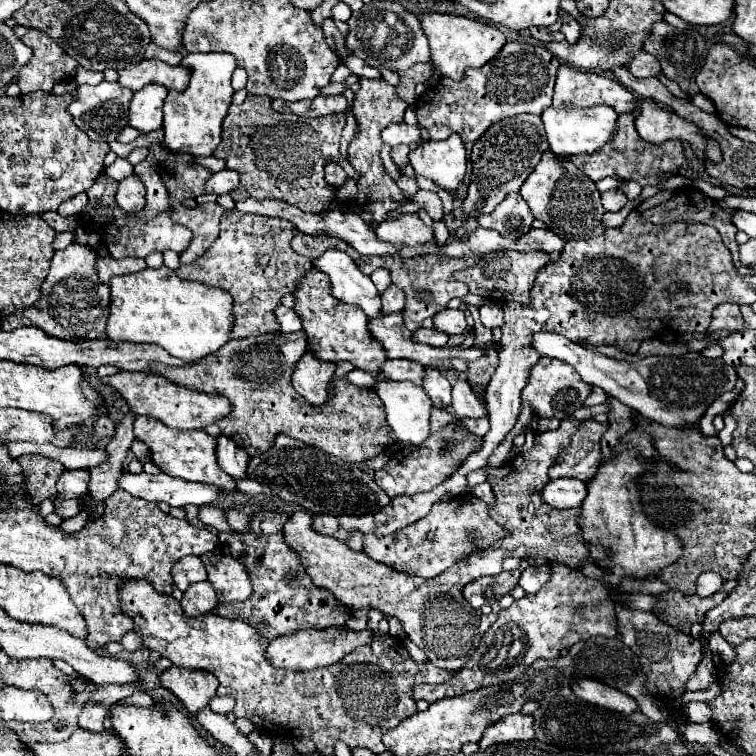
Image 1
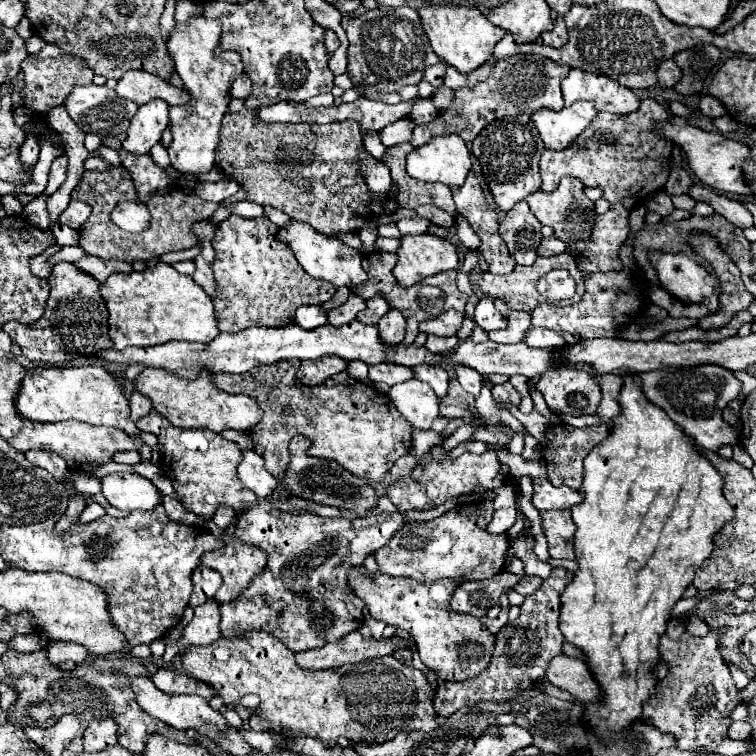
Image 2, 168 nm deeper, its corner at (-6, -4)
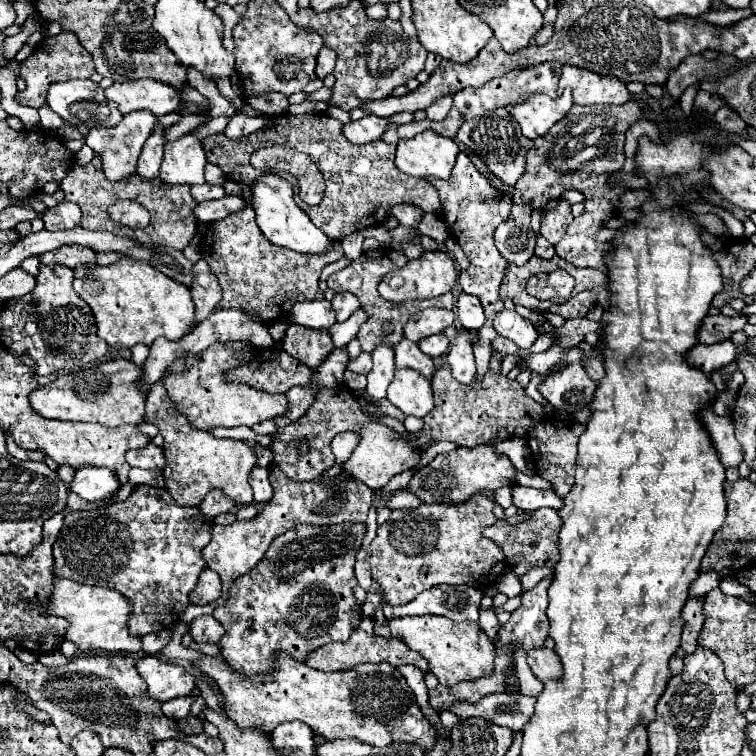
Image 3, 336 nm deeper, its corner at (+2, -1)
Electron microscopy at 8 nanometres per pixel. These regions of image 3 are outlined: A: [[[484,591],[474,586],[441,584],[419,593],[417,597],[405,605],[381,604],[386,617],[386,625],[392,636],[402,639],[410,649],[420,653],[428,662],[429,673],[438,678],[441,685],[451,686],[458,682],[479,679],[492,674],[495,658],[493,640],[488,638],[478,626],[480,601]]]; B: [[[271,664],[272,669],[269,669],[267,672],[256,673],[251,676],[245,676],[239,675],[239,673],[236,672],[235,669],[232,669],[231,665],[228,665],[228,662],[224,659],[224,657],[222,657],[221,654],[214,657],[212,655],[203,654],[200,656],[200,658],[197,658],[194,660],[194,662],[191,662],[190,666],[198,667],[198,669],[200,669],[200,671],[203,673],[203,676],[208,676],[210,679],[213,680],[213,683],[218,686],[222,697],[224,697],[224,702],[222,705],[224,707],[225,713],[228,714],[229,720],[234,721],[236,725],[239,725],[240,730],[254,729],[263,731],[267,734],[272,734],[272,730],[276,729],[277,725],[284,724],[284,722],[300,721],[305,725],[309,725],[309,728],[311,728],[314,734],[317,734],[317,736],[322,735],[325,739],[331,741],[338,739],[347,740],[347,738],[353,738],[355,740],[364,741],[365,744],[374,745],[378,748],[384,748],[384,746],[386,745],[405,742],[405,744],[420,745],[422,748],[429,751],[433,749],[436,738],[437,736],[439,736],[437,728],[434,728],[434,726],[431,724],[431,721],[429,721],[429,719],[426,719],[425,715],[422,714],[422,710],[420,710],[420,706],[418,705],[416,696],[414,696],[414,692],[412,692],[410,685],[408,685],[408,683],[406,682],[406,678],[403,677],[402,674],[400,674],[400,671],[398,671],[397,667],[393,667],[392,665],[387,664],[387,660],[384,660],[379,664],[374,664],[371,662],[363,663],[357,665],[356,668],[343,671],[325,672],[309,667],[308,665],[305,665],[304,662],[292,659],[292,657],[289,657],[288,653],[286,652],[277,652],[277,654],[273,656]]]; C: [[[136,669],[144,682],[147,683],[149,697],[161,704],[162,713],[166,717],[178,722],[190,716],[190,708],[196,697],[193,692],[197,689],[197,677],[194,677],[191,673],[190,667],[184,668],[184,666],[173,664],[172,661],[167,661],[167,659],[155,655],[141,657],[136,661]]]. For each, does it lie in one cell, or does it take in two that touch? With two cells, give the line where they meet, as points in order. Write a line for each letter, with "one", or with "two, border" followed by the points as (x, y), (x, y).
A: two, border (386, 618), (404, 615), (440, 615), (456, 621), (473, 620), (476, 622)
B: one
C: two, border (192, 694), (175, 696), (161, 704)

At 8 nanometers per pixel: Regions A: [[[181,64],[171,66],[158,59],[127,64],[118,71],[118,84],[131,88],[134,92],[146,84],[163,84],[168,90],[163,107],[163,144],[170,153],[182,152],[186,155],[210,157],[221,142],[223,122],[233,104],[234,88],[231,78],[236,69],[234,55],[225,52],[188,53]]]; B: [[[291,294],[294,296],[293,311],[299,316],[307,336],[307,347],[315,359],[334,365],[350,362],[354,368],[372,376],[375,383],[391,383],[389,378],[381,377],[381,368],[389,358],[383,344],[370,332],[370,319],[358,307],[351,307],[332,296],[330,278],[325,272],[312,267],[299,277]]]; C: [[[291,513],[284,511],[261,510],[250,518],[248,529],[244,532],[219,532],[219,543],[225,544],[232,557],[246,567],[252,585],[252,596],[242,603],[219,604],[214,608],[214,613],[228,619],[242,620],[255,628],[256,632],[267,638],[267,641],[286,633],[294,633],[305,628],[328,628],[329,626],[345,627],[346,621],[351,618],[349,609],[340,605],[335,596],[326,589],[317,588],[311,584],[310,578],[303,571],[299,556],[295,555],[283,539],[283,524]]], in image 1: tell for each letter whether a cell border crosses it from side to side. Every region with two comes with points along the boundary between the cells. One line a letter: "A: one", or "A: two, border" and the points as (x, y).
A: two, border (181, 64), (190, 70), (188, 83), (179, 91), (176, 89), (168, 91)
B: one
C: one

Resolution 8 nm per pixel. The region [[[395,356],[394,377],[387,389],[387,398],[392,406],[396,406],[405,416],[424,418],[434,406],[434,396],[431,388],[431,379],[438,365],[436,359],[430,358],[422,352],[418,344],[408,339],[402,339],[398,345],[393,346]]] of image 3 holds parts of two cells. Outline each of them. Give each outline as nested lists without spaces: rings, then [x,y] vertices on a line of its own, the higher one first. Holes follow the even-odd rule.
[[[402,339],[398,345],[393,346],[395,356],[395,369],[414,369],[427,381],[431,382],[438,365],[436,359],[430,358],[422,352],[418,344],[408,339]]]
[[[399,369],[387,389],[387,398],[405,416],[424,418],[434,406],[431,382],[414,369]]]

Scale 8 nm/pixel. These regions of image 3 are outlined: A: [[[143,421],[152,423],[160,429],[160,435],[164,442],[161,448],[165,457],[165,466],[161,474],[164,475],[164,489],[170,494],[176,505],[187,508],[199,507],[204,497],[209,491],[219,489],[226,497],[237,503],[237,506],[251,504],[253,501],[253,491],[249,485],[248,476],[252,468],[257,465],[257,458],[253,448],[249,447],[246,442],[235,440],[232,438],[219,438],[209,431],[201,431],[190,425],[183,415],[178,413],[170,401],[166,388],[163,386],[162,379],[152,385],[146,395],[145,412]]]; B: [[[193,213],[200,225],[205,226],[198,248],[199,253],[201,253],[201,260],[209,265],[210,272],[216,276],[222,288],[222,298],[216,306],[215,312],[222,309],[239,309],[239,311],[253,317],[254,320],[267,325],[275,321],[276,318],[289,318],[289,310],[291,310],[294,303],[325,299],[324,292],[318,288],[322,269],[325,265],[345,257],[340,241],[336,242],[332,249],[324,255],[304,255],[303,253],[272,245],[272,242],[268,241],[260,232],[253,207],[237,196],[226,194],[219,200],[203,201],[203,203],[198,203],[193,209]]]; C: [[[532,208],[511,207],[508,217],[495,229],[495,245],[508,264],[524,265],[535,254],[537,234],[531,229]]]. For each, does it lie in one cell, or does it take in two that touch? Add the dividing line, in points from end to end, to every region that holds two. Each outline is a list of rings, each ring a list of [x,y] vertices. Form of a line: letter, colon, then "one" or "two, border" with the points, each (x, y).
A: one
B: two, border (247, 205), (225, 216), (203, 225)
C: one

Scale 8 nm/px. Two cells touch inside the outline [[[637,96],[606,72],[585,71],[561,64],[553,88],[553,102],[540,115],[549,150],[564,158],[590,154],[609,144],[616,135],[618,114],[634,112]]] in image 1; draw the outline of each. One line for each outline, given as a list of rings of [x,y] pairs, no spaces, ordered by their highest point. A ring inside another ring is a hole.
[[[567,63],[561,64],[558,68],[553,88],[552,106],[554,108],[588,108],[603,105],[614,108],[618,114],[624,114],[625,112],[634,112],[635,100],[637,100],[637,96],[631,90],[626,89],[624,84],[620,84],[618,79],[610,77],[606,72],[576,69],[576,67],[571,67]]]
[[[551,105],[544,108],[540,115],[549,142],[549,150],[556,155],[563,155],[564,158],[597,152],[599,148],[609,144],[617,133],[618,117],[618,113],[615,112],[614,108],[603,105],[588,108],[554,108]]]

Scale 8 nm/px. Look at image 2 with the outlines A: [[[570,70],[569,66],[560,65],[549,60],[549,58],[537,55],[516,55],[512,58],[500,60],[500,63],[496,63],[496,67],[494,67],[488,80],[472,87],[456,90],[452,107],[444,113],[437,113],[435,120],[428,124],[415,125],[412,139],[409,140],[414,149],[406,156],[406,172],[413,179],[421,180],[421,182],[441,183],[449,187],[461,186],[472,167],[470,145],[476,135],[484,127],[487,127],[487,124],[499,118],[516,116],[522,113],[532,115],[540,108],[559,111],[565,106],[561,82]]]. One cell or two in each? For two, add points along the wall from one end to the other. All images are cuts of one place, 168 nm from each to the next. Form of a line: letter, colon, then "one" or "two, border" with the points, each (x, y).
A: two, border (469, 146), (455, 133), (449, 133), (446, 135), (435, 135), (426, 143), (414, 147)

